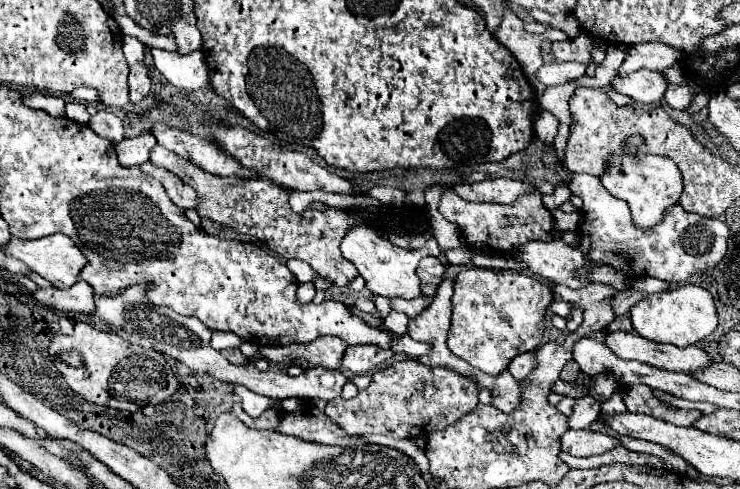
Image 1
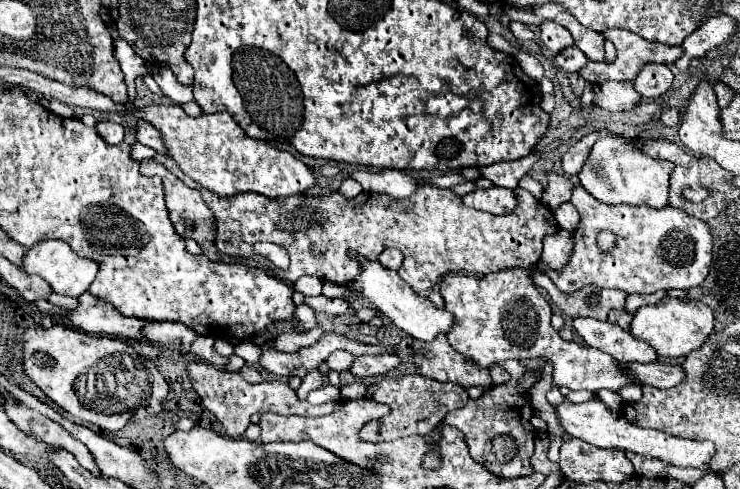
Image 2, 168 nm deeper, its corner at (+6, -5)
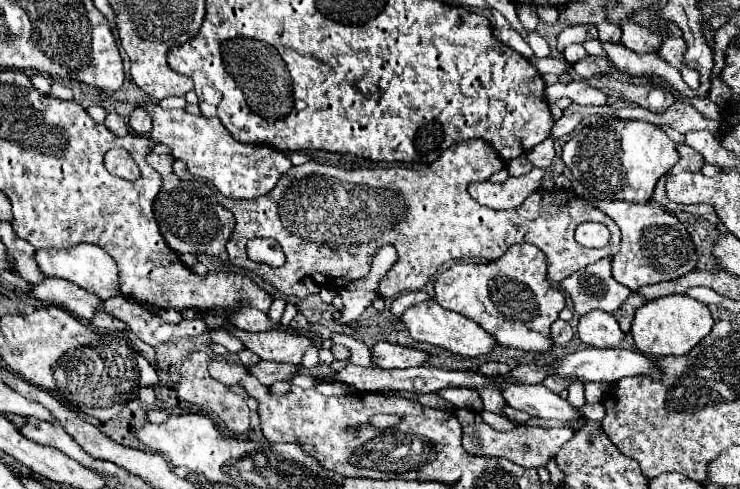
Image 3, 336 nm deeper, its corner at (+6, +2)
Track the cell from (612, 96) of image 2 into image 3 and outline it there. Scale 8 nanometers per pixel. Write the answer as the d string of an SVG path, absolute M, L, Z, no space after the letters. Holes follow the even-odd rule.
M571 81L567 85L555 83L545 89L545 95L547 93L549 93L549 103L555 103L561 97L569 97L573 103L579 105L605 105L609 99L609 95L603 89L597 89L587 81Z

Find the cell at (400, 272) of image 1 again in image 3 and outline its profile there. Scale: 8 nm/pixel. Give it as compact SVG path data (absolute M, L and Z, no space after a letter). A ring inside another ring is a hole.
M433 299L409 307L401 315L401 321L407 325L407 329L415 341L439 345L443 349L449 349L449 351L465 355L465 357L481 357L481 355L487 355L495 347L495 339L489 333L485 333L475 321L463 317L461 313L453 313L451 309L443 309Z

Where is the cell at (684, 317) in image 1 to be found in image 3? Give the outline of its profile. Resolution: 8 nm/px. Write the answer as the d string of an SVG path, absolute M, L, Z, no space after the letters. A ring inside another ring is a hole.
M667 295L645 303L637 309L631 335L641 353L651 357L685 355L713 329L713 317L707 305L691 299L689 295Z

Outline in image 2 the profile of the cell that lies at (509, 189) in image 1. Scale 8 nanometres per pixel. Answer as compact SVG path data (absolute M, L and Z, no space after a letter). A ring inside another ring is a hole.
M485 188L485 190L475 190L467 196L463 196L463 202L469 208L475 210L485 210L489 214L509 214L517 206L517 196L509 188Z

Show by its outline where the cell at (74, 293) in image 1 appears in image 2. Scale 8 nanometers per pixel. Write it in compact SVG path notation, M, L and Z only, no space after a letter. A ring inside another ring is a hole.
M89 292L81 296L79 308L71 312L69 320L73 322L73 326L91 334L105 332L109 336L123 338L123 340L145 340L145 334L143 334L143 326L147 324L145 320L121 316L121 312L113 308L113 304L97 296L91 296Z

